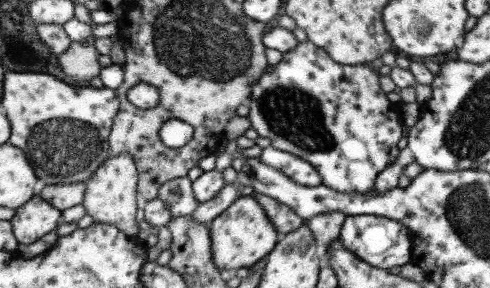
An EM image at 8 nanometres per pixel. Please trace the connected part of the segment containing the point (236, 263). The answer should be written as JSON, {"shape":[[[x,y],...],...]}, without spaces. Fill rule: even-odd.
{"shape":[[[246,195],[238,197],[227,209],[224,209],[208,224],[211,239],[211,256],[218,270],[242,269],[252,267],[261,258],[272,251],[276,241],[275,227],[264,215],[262,207]]]}

